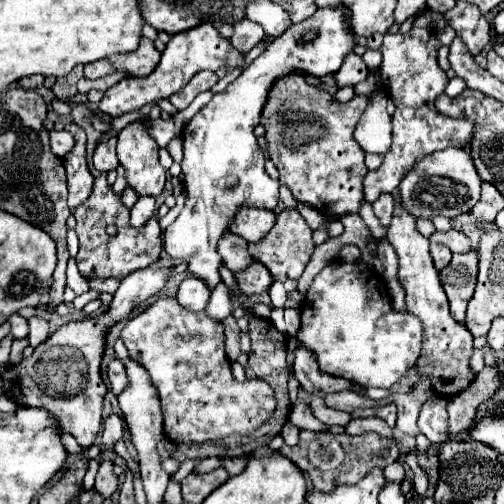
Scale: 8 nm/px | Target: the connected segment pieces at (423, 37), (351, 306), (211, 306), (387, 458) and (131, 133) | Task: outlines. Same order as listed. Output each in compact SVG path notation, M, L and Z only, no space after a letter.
M412 28L406 34L384 34L384 42L380 46L380 80L388 98L396 104L396 112L392 114L392 146L384 156L384 164L378 170L368 172L364 178L366 202L376 202L384 192L395 192L416 160L450 146L468 148L472 140L474 124L468 118L442 116L434 104L448 84L448 76L438 64L440 46L442 44L432 28Z
M332 260L332 262L314 278L314 282L312 282L312 286L310 286L310 290L308 290L308 294L306 294L306 300L304 300L304 306L302 306L302 326L300 326L300 332L296 334L296 338L298 338L306 348L310 348L310 350L316 354L322 372L328 372L328 374L332 374L332 376L342 376L342 378L346 378L346 380L350 380L350 382L362 386L362 388L390 388L390 386L394 386L394 384L408 372L408 368L412 368L412 366L416 364L416 360L418 360L418 356L420 356L420 348L422 348L422 324L420 324L420 320L416 320L416 316L412 316L410 312L406 312L406 310L396 310L388 300L390 300L390 296L388 296L388 292L386 292L386 288L384 288L382 280L380 280L380 278L376 276L376 272L372 272L366 264L362 264L362 262L348 264L348 262L342 262L342 260Z
M220 282L214 290L212 290L212 296L210 296L210 302L206 306L206 314L212 318L212 320L224 320L226 316L232 314L232 304L230 304L230 294L228 294L228 288L224 286L224 282Z
M300 432L300 444L292 448L280 448L284 456L288 456L292 462L298 462L298 466L308 472L312 478L312 484L318 492L330 494L336 486L352 486L358 484L360 478L364 478L372 468L386 468L392 462L398 460L398 446L392 438L380 438L378 434L362 434L362 436L346 436L346 440L336 440L336 434L330 432Z
M150 118L134 120L118 132L118 160L126 168L128 184L140 196L158 196L164 190L166 170L158 160L158 144L148 132Z

